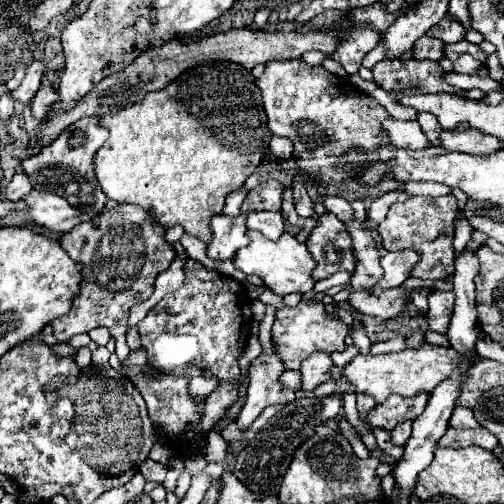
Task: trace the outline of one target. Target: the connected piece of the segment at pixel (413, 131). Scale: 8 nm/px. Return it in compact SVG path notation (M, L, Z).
M389 117L381 123L381 127L389 135L393 147L403 147L403 149L429 147L429 139L417 121L397 121L397 119Z

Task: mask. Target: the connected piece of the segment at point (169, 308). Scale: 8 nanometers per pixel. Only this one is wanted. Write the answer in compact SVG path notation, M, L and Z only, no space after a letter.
M187 259L183 285L165 295L139 321L141 345L153 369L181 377L215 377L219 381L239 381L239 357L247 345L253 323L247 287L223 273L207 271L199 261Z

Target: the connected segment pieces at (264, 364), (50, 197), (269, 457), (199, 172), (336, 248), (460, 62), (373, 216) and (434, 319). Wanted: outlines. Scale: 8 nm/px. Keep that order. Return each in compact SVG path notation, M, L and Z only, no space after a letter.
M273 351L273 355L261 355L249 365L249 389L245 403L237 417L237 427L247 431L251 423L267 405L287 403L295 399L295 393L279 383L279 375L285 367Z
M33 189L21 201L27 205L27 215L35 225L55 233L67 233L77 223L89 221L93 217L93 213L81 213L73 209L63 197L57 197L55 193L47 191Z
M299 393L299 397L285 405L285 409L281 409L269 423L267 427L263 427L257 437L253 437L247 447L241 451L241 455L237 455L237 465L235 465L235 477L247 485L249 491L259 493L259 495L275 495L279 493L281 487L281 477L285 475L285 469L289 467L289 461L293 457L293 449L297 449L297 445L301 441L305 441L305 437L309 437L309 433L313 433L313 427L319 425L319 421L327 421L335 415L341 413L341 401L335 395L329 397L315 397L313 393Z
M207 61L187 69L163 91L149 93L143 101L125 107L119 113L103 115L99 125L109 131L109 139L95 153L93 169L107 199L115 203L135 203L143 207L159 227L169 229L181 225L185 233L195 235L205 243L209 243L211 237L211 217L221 213L231 191L243 187L247 177L261 163L271 141L255 77L249 69L227 61Z
M333 213L319 215L305 245L313 251L313 259L317 261L317 267L311 273L315 281L327 279L337 271L353 271L349 233L345 233L345 225Z
M463 53L453 61L453 71L463 73L463 75L479 75L479 71L485 69L483 63L477 63L469 53Z
M391 191L391 193L385 193L385 195L381 195L379 199L375 199L375 201L371 203L369 211L367 211L367 215L369 215L369 225L371 225L371 227L377 227L377 225L385 219L389 207L391 207L393 203L397 203L397 201L405 201L407 197L409 197L407 193Z
M431 291L429 295L429 329L437 333L447 333L451 313L453 313L453 303L455 303L455 293L453 291Z

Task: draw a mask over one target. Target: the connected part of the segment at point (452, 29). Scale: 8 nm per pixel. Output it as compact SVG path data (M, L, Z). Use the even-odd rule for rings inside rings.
M445 15L437 25L433 25L429 29L429 35L441 39L443 43L457 43L457 41L461 41L465 37L465 31L467 29L463 25L459 25L455 19Z

